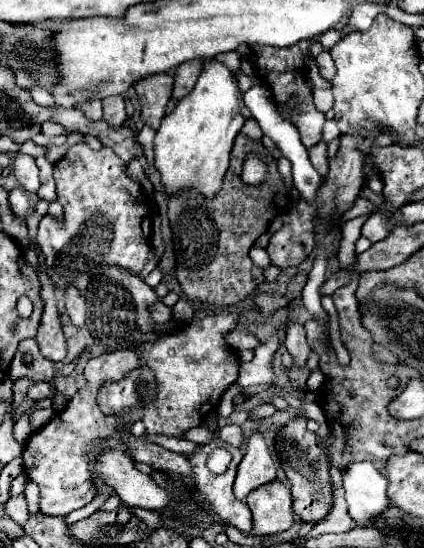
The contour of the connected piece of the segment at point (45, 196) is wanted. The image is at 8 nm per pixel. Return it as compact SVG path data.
M38 157L36 165L40 169L40 189L36 191L36 195L42 201L56 201L56 187L54 187L54 179L52 179L52 163L46 157Z

